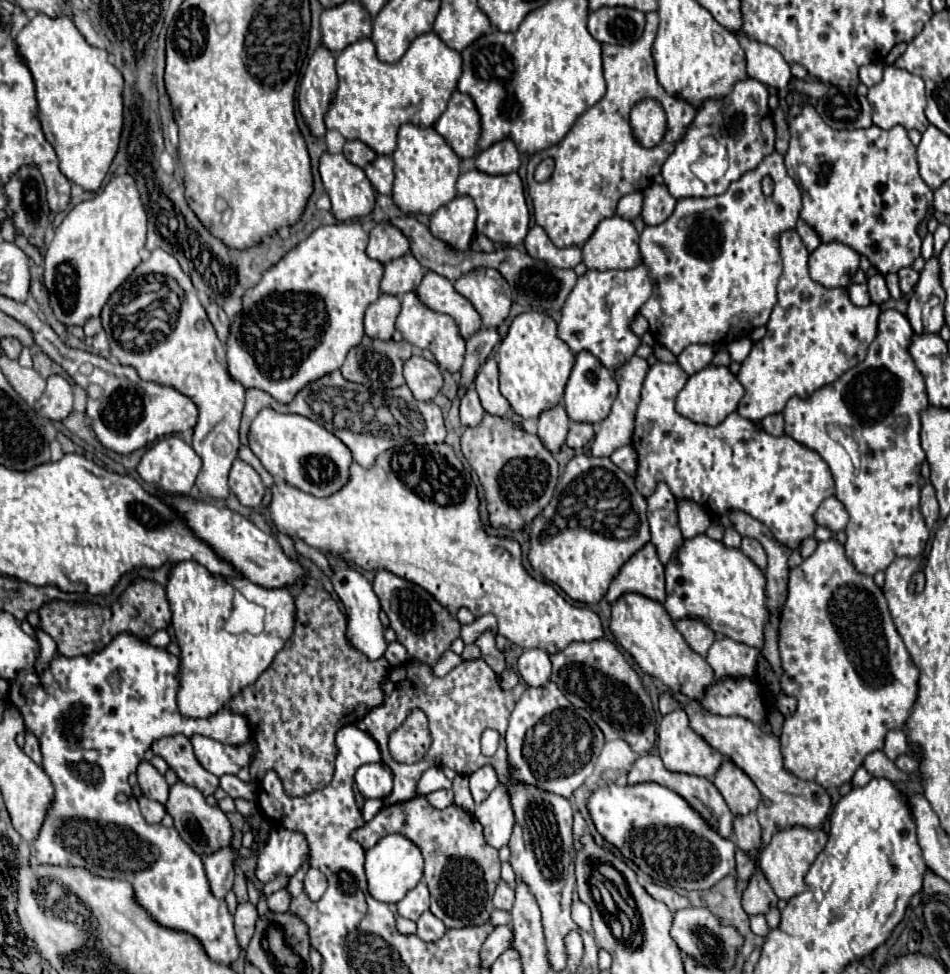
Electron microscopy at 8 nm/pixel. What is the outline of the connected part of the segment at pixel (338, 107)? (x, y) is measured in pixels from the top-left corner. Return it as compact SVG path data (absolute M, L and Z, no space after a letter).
M426 32L418 36L408 52L400 58L400 62L386 64L376 58L376 48L370 38L362 38L350 46L346 46L336 56L336 72L338 72L338 88L334 100L324 116L326 128L338 130L346 140L360 140L374 148L376 154L392 154L396 148L398 128L406 122L414 122L420 126L432 126L438 116L446 110L446 104L456 90L456 82L462 74L462 58L456 50L448 48L436 32Z

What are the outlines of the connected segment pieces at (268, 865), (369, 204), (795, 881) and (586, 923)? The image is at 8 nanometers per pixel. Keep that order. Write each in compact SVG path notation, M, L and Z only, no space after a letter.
M276 826L270 830L270 838L258 856L254 876L262 884L276 876L292 876L298 864L302 864L302 856L306 856L306 840L302 840L298 832Z
M324 152L320 156L320 176L322 176L324 188L326 188L326 192L328 192L330 200L332 200L332 214L336 216L338 222L362 218L362 216L372 212L374 200L376 200L376 190L370 184L370 180L366 178L364 170L354 166L352 162L348 162L342 152L340 154Z
M800 826L774 834L770 846L760 856L760 870L766 876L768 884L772 886L772 890L778 898L790 900L792 896L796 896L804 890L804 876L806 876L810 864L822 852L826 840L828 840L828 834L824 830L808 830L808 828L800 828Z
M576 900L574 904L572 904L572 918L574 918L574 922L582 928L582 930L586 930L586 932L592 932L592 922L590 922L590 908L586 906L586 904L582 904L580 900Z

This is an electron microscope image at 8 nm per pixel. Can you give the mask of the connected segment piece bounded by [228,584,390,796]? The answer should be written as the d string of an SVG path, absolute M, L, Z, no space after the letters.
M304 584L296 594L296 626L286 646L276 654L272 664L260 674L260 678L246 686L240 694L228 702L230 710L248 718L250 732L258 744L258 752L250 764L252 782L268 772L278 772L288 796L308 796L330 784L334 774L334 734L346 724L356 724L370 712L370 708L382 704L382 676L388 672L386 658L368 660L362 652L354 650L346 638L346 616L332 600L332 596L312 584Z

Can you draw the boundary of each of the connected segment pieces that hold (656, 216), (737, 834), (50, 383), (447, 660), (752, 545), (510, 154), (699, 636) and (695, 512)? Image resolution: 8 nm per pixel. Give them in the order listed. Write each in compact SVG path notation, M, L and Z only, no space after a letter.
M650 184L644 190L644 208L642 208L642 220L648 226L662 224L676 206L676 198L670 196L668 188L664 184Z
M754 812L734 818L734 836L732 838L740 850L750 852L752 856L756 854L756 848L760 846L760 824Z
M48 376L46 390L36 400L36 412L48 420L64 420L72 412L72 386L62 376Z
M448 650L448 652L438 660L438 664L436 664L432 670L434 670L436 676L446 676L446 674L448 674L452 668L456 668L460 662L462 662L462 656L458 656L458 654L454 654L452 650Z
M742 538L742 544L740 544L740 550L760 568L760 570L766 570L766 552L762 548L762 544L754 538Z
M504 138L476 156L476 168L486 174L510 174L520 168L520 154L510 138Z
M682 618L682 620L676 622L676 628L684 636L688 646L694 652L698 652L700 656L706 656L708 648L716 640L714 632L702 620L698 620L698 618Z
M678 500L678 520L684 538L692 538L712 524L706 510L694 500Z

